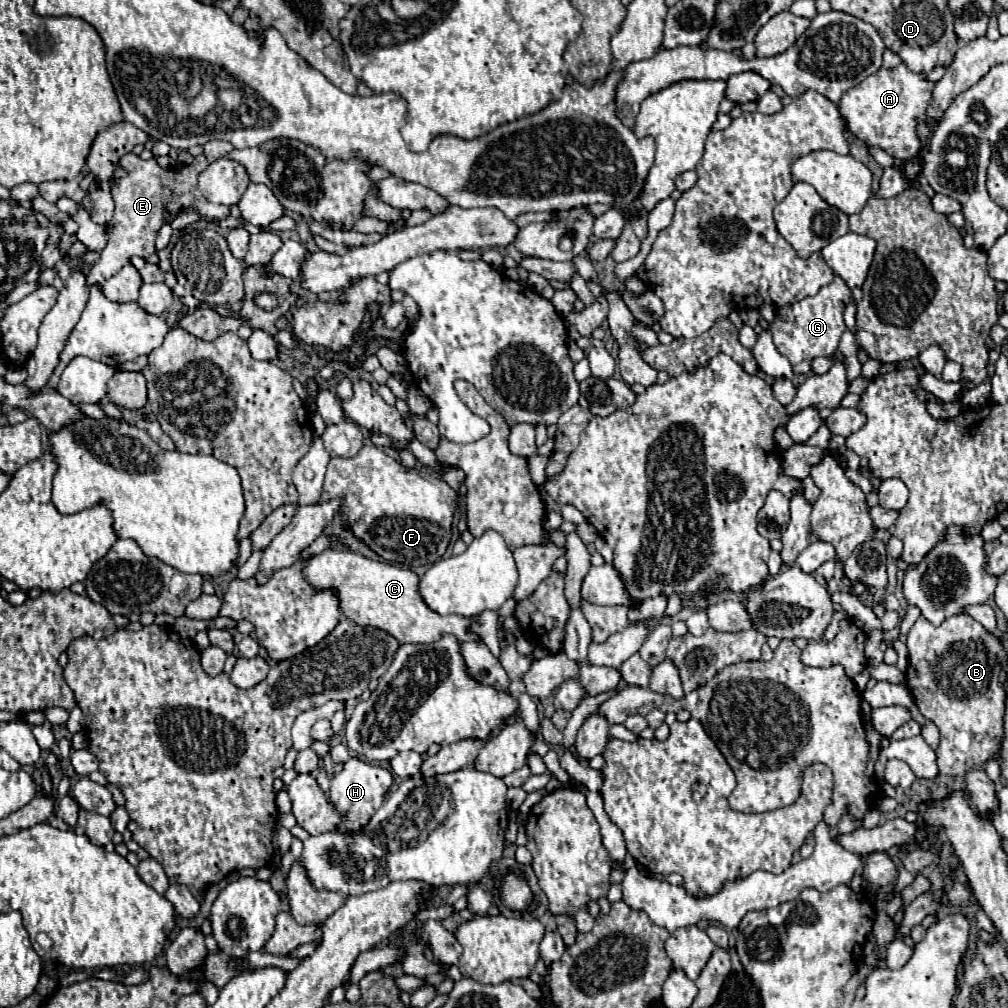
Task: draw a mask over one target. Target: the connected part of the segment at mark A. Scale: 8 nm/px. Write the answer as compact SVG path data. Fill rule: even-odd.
M903 62L895 68L879 68L855 88L849 88L839 100L839 112L847 130L869 146L877 146L897 160L915 158L925 144L917 136L917 126L927 120L927 108L935 82L927 80L925 72L911 72Z

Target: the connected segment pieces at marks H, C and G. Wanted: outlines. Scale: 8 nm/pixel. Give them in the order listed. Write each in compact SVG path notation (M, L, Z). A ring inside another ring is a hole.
M349 758L345 762L345 768L335 774L331 780L329 800L335 806L335 810L341 814L341 822L337 824L339 832L359 832L367 826L367 822L373 818L373 814L381 808L385 802L385 796L389 794L389 788L393 786L393 774L381 766L367 764L357 758Z
M325 550L309 560L303 570L307 580L317 588L335 588L341 600L341 612L359 626L375 626L391 632L401 644L431 644L443 634L455 636L459 642L481 642L469 630L475 618L441 616L433 612L419 594L419 576L409 568L399 568L389 562L377 562L363 554L345 550Z
M835 276L829 286L823 286L815 296L807 296L799 302L795 302L789 308L779 308L779 316L773 322L773 340L779 350L789 362L795 374L809 374L811 372L811 360L817 356L835 356L839 338L845 332L843 322L843 310L845 300L851 298L849 286Z

